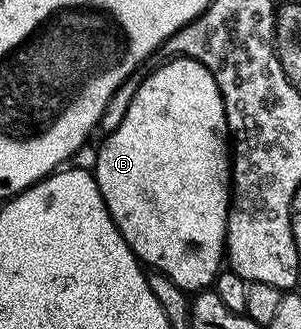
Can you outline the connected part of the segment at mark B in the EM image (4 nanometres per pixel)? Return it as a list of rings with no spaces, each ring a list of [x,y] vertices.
[[[175,56],[168,59],[167,63],[155,69],[145,80],[139,82],[138,90],[113,133],[106,135],[102,140],[103,147],[95,158],[93,173],[95,183],[105,200],[105,204],[111,213],[111,219],[117,224],[121,236],[129,244],[136,258],[144,267],[152,271],[164,274],[173,284],[177,284],[182,290],[198,292],[206,290],[214,283],[216,276],[225,262],[225,247],[227,244],[227,211],[231,204],[231,158],[229,157],[229,131],[227,117],[223,107],[223,97],[214,76],[199,61],[191,58]]]

